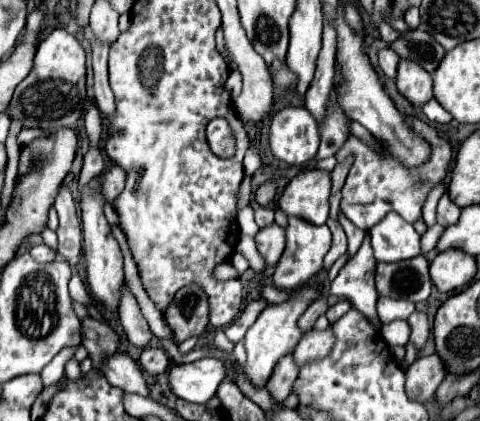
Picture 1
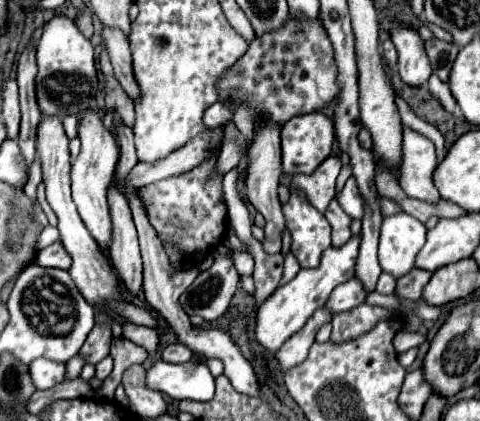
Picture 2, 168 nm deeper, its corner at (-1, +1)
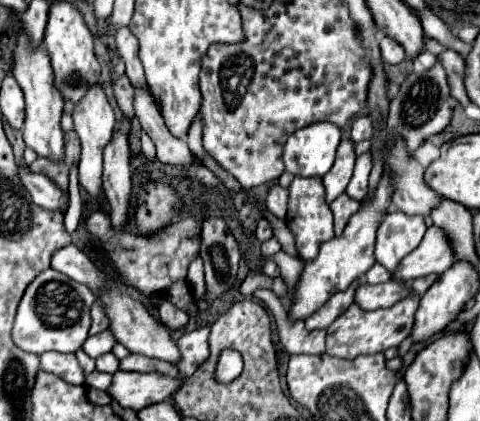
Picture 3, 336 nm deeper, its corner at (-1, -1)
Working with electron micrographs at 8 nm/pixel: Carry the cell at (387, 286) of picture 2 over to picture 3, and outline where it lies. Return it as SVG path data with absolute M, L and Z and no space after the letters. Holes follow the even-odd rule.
M374 264L370 270L368 270L368 274L364 276L364 280L366 282L370 282L370 284L378 284L378 282L388 282L392 276L390 276L390 272L382 266L382 264Z

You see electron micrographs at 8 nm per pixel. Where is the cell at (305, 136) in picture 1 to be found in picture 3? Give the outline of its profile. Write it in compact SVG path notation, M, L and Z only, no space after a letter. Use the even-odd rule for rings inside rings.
M314 122L296 130L284 146L286 170L294 176L324 176L336 156L340 128L330 122Z

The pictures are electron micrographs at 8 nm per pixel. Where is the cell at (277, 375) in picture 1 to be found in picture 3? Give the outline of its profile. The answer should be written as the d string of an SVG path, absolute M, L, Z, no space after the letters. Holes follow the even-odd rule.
M348 286L344 292L334 294L334 298L330 298L330 302L326 302L322 310L318 310L318 314L310 314L310 318L306 318L306 328L308 330L328 328L352 302L354 302L354 286Z

